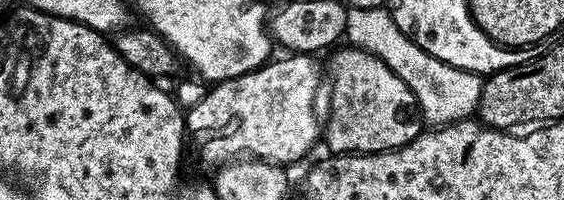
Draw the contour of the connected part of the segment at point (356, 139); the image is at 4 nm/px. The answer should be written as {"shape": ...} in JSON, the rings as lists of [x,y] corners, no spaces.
{"shape":[[[353,47],[342,48],[335,48],[329,54],[330,114],[324,117],[324,145],[326,141],[330,148],[327,150],[334,155],[383,153],[416,139],[424,125],[413,91],[376,54]]]}

